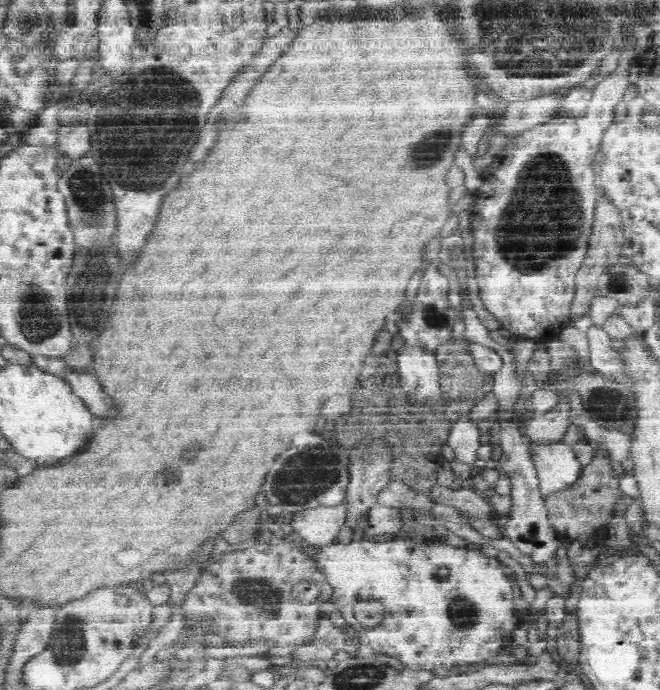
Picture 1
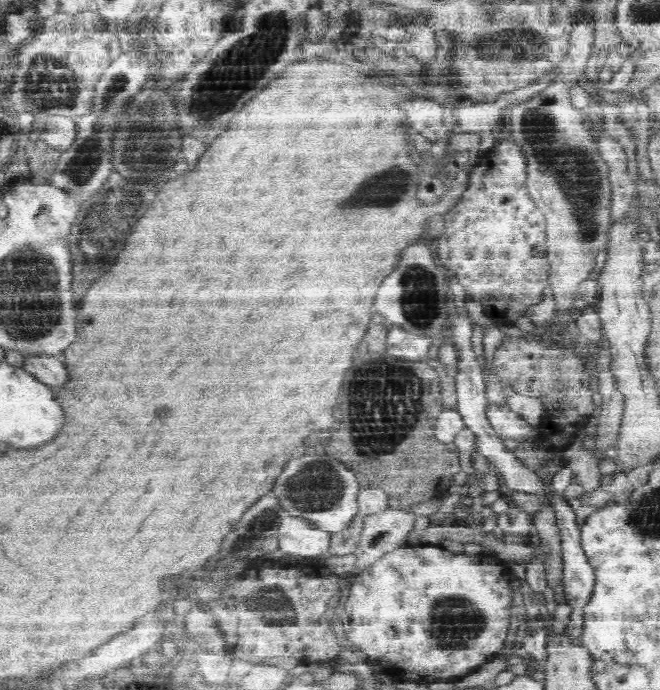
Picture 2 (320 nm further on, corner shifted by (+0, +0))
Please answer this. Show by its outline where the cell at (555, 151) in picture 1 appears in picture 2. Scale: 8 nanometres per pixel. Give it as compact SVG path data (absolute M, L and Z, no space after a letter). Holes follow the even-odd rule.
M509 135L502 138L504 140L484 151L482 162L475 165L470 172L467 189L444 215L445 232L438 239L437 253L442 267L448 270L446 273L454 274L456 280L462 284L467 300L480 302L485 316L497 325L510 325L518 318L524 318L524 312L532 304L542 303L548 276L547 234L544 232L545 214L528 194L526 180L529 166L522 146L518 146L520 143L516 143Z

